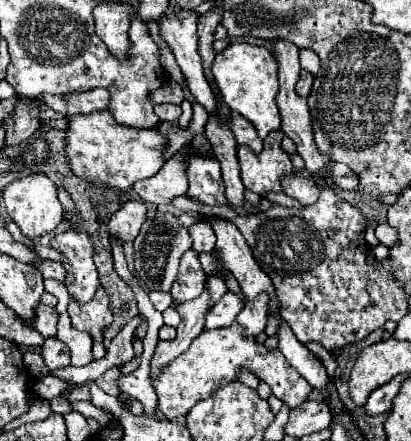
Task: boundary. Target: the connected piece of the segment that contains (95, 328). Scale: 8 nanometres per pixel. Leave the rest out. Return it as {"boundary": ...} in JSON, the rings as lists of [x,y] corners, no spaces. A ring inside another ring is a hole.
{"boundary":[[[100,285],[96,289],[94,297],[88,303],[78,303],[76,299],[70,299],[68,315],[72,319],[72,327],[74,329],[90,333],[90,337],[94,341],[92,355],[94,355],[94,359],[102,359],[106,355],[104,329],[112,323],[110,297],[108,297],[106,289]]]}

